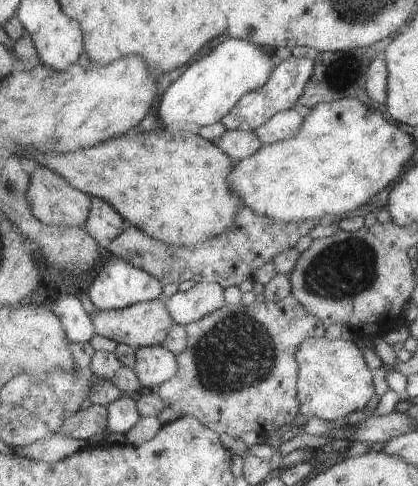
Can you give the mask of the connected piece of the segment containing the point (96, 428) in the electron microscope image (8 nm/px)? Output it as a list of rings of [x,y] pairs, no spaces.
[[[91,404],[88,408],[79,409],[70,415],[57,432],[76,440],[90,442],[93,435],[99,435],[108,429],[108,417],[108,406]]]

